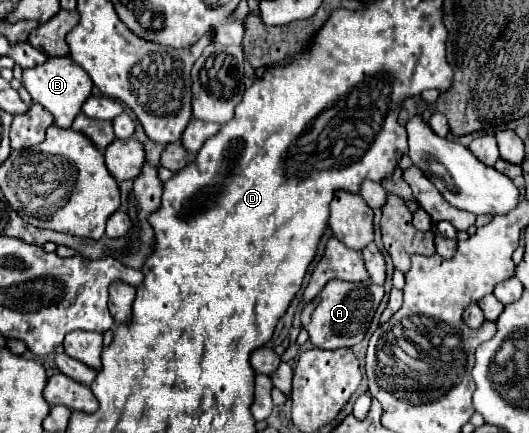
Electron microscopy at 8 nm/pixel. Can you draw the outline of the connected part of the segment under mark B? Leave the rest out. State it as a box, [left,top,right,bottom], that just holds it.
[22,57,92,129]

